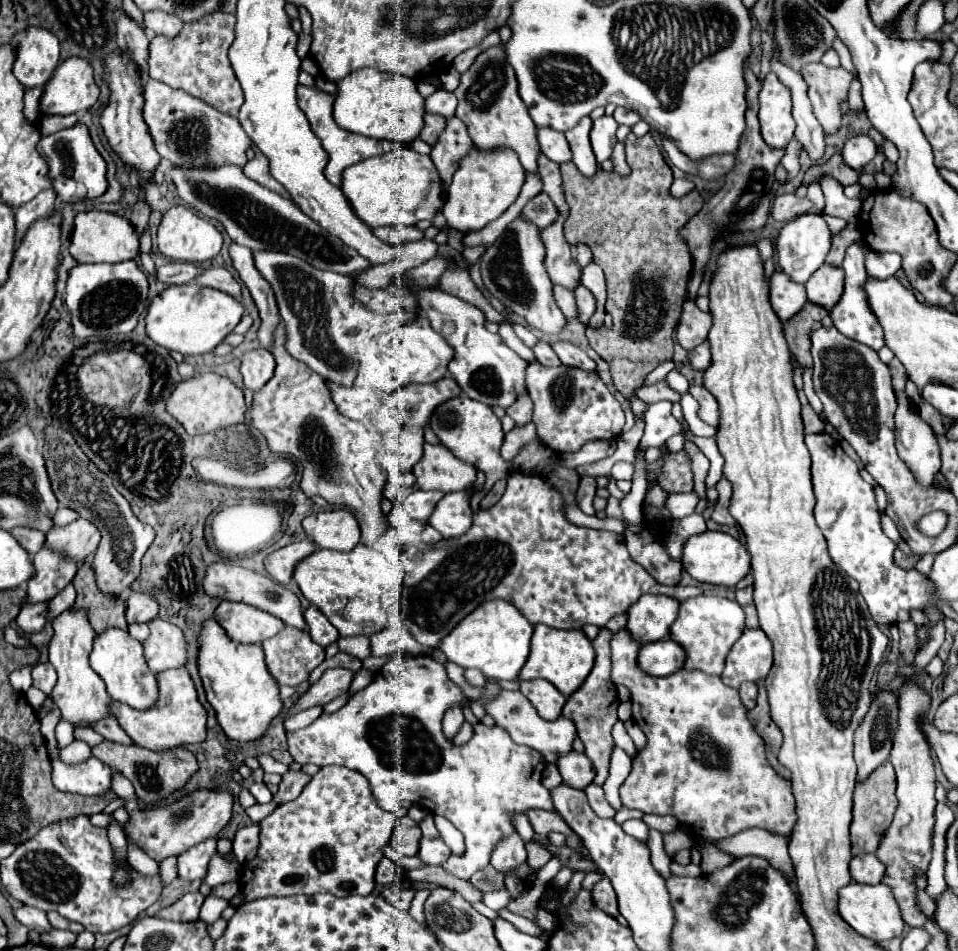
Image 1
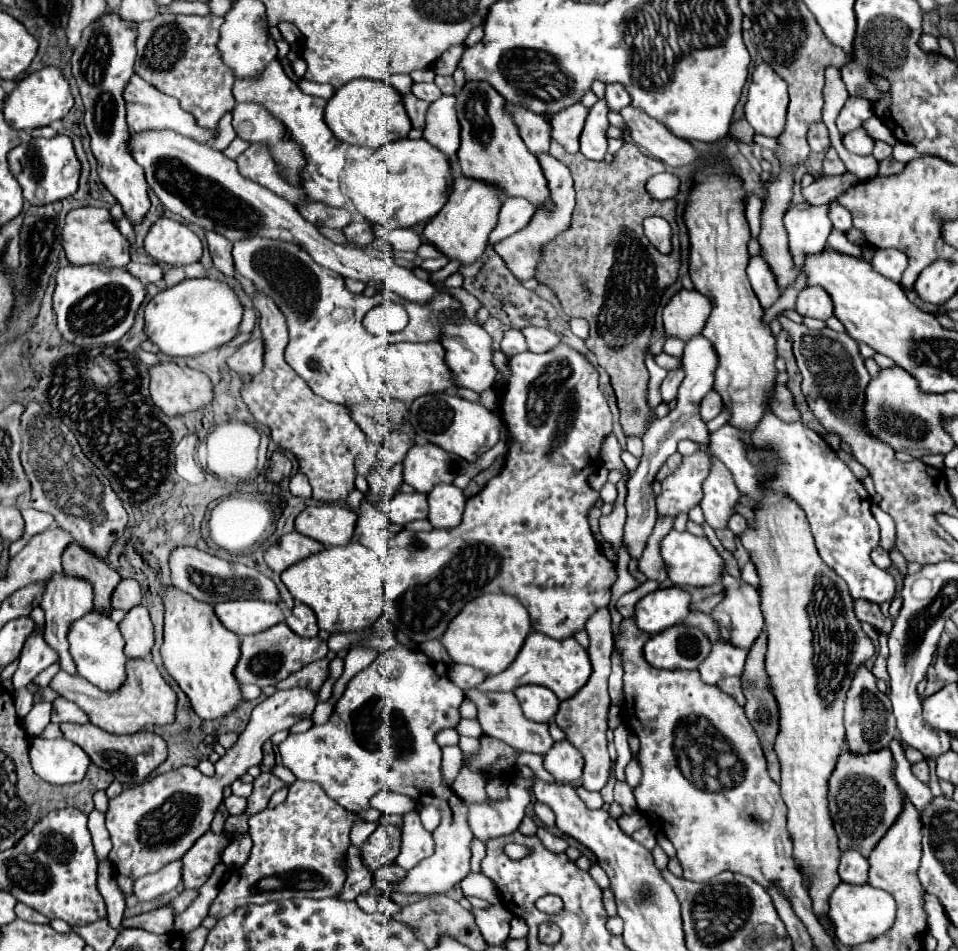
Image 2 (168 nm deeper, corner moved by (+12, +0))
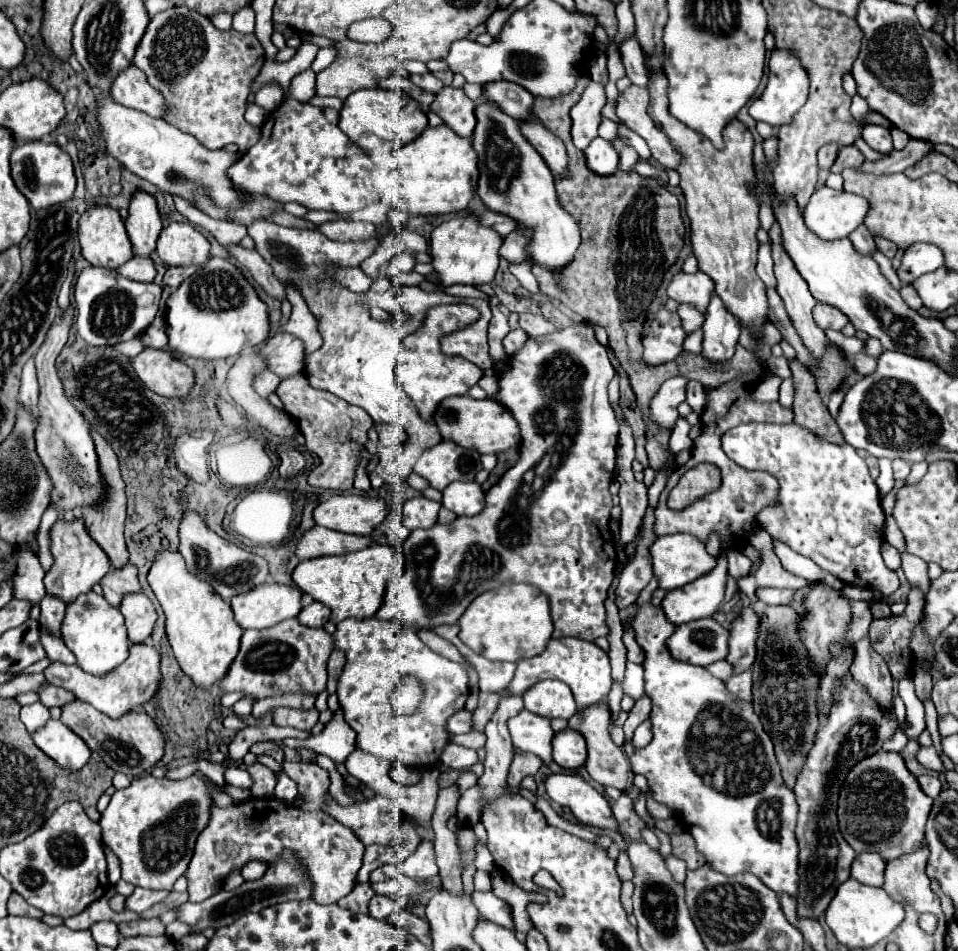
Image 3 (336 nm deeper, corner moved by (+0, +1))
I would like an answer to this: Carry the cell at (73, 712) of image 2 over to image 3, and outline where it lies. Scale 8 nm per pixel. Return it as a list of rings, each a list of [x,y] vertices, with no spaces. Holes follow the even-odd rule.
[[[43,683],[43,685],[39,687],[37,695],[39,695],[39,701],[41,701],[45,707],[63,707],[65,703],[69,703],[69,701],[75,699],[73,693],[61,689],[61,687],[53,687],[53,685],[49,685],[49,683]]]

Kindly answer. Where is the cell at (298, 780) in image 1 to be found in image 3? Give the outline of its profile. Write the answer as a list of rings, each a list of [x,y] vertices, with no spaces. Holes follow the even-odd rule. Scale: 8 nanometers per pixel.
[[[253,763],[253,765],[245,765],[247,773],[251,775],[253,779],[253,785],[251,785],[251,795],[257,795],[257,797],[271,797],[273,795],[273,789],[277,785],[277,777],[271,773],[271,769],[267,769],[265,765],[261,763]]]

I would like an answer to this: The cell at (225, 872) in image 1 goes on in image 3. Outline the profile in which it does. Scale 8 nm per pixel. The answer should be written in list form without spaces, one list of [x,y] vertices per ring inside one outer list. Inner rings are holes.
[[[251,797],[229,807],[217,807],[213,803],[209,809],[209,823],[197,837],[195,853],[185,873],[189,901],[205,901],[207,897],[215,895],[221,891],[229,873],[241,869],[249,861],[275,865],[283,849],[291,849],[301,867],[307,871],[313,885],[313,901],[319,905],[331,905],[349,895],[349,891],[355,887],[355,875],[361,867],[365,845],[349,827],[337,823],[325,813],[303,811],[293,803],[279,801],[277,797]]]

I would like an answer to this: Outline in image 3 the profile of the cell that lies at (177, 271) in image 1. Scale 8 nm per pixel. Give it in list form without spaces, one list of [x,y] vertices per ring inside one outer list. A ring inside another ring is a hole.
[[[131,257],[127,263],[117,267],[115,273],[121,277],[127,277],[127,279],[133,279],[133,281],[153,281],[157,271],[155,271],[155,263],[151,259]]]

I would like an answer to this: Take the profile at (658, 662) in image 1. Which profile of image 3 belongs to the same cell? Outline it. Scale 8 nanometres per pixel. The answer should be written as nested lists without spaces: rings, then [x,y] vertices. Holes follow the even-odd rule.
[[[697,619],[677,627],[667,647],[675,659],[707,667],[727,657],[729,629],[715,619]]]

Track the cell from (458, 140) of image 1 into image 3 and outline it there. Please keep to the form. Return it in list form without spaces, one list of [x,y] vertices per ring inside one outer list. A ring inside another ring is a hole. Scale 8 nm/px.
[[[443,87],[439,93],[435,93],[435,101],[429,107],[431,111],[435,111],[445,125],[453,127],[453,131],[457,129],[459,135],[471,137],[473,129],[475,129],[475,101],[471,101],[463,89],[455,89],[455,87]]]

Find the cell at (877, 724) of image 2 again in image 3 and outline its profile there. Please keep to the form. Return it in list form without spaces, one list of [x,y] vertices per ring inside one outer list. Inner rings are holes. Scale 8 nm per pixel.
[[[869,635],[863,637],[861,641],[855,641],[855,659],[851,665],[851,677],[863,683],[869,695],[873,695],[873,699],[877,699],[881,707],[885,709],[893,707],[891,705],[893,677],[887,669],[885,659],[871,647]]]

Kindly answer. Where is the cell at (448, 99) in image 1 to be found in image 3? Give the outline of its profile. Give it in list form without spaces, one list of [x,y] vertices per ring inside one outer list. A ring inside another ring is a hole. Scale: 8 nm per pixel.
[[[425,73],[425,75],[411,75],[409,81],[415,83],[417,87],[425,89],[425,91],[431,91],[431,93],[437,93],[437,91],[443,87],[443,83],[441,83],[435,75],[431,75],[431,73]]]

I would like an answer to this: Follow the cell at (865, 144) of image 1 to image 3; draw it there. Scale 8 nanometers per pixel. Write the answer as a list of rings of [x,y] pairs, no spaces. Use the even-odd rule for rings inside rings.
[[[867,123],[863,127],[863,139],[867,141],[867,145],[879,153],[891,153],[893,151],[893,143],[891,143],[891,133],[889,129],[881,127],[881,125],[871,125]]]

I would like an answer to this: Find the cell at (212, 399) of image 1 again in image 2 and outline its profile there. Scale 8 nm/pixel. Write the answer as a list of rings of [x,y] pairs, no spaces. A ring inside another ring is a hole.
[[[157,364],[151,370],[151,398],[153,404],[157,408],[161,408],[165,412],[165,416],[175,418],[175,416],[183,416],[187,412],[195,412],[205,408],[209,402],[213,402],[213,384],[209,380],[209,376],[201,370],[193,370],[193,368],[181,368],[177,364]]]

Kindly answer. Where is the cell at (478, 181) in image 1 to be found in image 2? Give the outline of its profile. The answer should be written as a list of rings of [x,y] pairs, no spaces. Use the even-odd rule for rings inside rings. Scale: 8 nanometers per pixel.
[[[457,176],[453,180],[445,208],[441,208],[441,212],[427,222],[423,236],[429,242],[433,242],[447,258],[459,258],[461,264],[471,264],[483,254],[489,232],[497,224],[497,214],[501,210],[503,200],[505,200],[503,190],[497,184],[489,184],[487,180]]]

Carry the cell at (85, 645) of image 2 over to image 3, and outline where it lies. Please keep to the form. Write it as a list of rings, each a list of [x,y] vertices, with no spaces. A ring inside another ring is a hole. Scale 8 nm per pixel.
[[[95,591],[81,593],[75,601],[67,603],[65,619],[61,623],[61,637],[77,657],[77,665],[93,675],[105,675],[105,671],[111,671],[113,667],[123,663],[129,655],[129,645],[131,645],[125,635],[125,623],[121,611],[109,605],[105,597]]]

